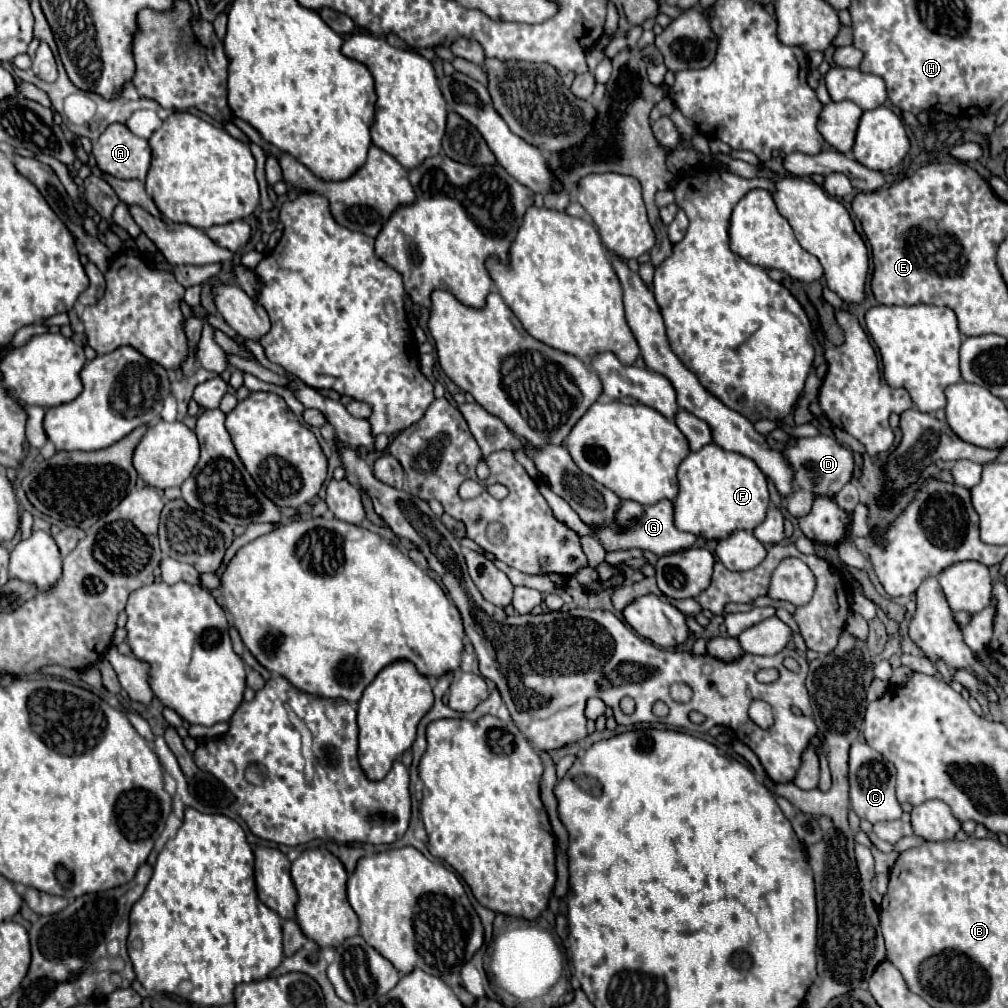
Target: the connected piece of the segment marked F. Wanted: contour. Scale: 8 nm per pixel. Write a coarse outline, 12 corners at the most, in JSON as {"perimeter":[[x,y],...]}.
{"perimeter":[[710,443],[678,467],[674,523],[752,531],[770,505],[748,457]]}

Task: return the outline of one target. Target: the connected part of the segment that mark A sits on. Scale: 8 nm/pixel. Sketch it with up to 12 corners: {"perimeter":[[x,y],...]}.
{"perimeter":[[112,123],[94,143],[96,165],[116,179],[144,181],[150,145]]}

